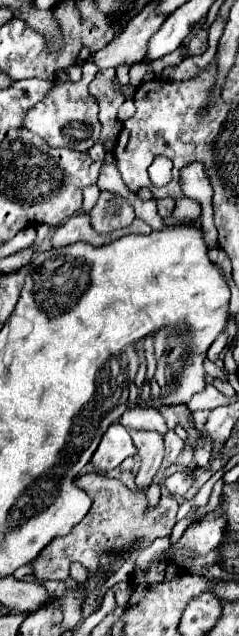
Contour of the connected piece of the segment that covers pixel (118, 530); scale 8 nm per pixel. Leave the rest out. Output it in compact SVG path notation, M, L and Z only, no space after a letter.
M81 474L75 478L75 484L87 492L87 496L93 500L93 506L87 518L83 518L83 522L79 522L79 526L75 526L71 534L55 538L55 542L51 542L51 546L47 546L47 550L43 550L43 554L39 554L39 558L33 562L35 578L39 582L65 580L69 576L71 562L81 562L83 566L87 566L89 574L93 574L95 570L99 570L99 556L103 552L127 558L131 554L137 554L143 546L149 546L149 542L153 542L155 538L171 536L179 508L177 500L171 494L163 494L159 504L151 512L147 512L147 494L143 490L129 490L117 478L109 478L105 474Z

